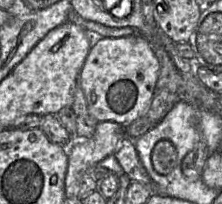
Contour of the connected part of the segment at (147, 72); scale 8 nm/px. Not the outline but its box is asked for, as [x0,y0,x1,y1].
[80,32,160,126]

